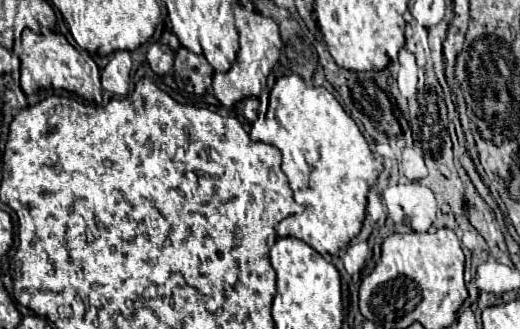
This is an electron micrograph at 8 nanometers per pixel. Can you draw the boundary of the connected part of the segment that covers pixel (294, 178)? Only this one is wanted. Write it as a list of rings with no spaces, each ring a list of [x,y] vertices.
[[[291,74],[280,77],[272,91],[264,89],[258,102],[257,119],[264,121],[252,123],[250,138],[280,149],[282,171],[290,181],[294,201],[304,207],[300,215],[280,221],[276,233],[304,241],[320,255],[338,253],[362,227],[366,193],[384,171],[382,163],[372,155],[358,125],[324,87],[310,87],[298,75]]]

